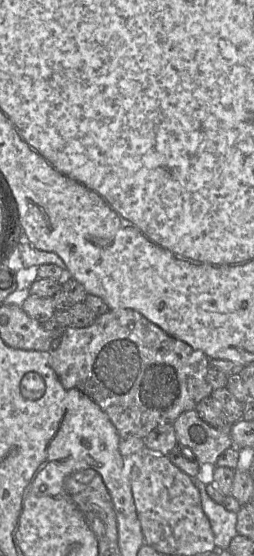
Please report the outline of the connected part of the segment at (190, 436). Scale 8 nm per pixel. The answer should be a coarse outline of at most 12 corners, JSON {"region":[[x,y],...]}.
{"region":[[195,409],[173,427],[199,465],[215,465],[233,446],[230,427],[208,425]]}

